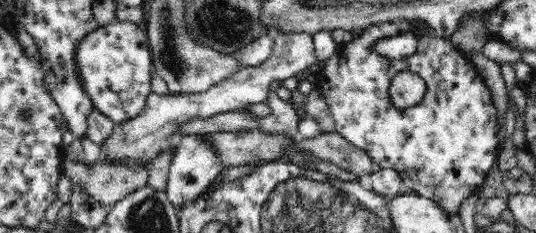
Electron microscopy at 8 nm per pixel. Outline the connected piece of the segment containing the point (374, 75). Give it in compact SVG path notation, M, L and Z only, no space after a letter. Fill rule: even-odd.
M378 23L361 31L353 31L352 40L337 47L337 53L324 65L314 80L321 87L322 96L330 106L336 132L364 150L377 168L398 171L404 183L404 190L412 189L408 191L431 199L450 214L458 214L460 203L470 195L478 193L478 189L484 185L488 171L496 162L496 154L501 148L497 109L484 78L476 67L474 68L470 59L454 48L449 37L436 37L428 31L428 35L420 37L418 50L404 60L384 58L373 51L373 43L377 39L398 35L404 26L405 23ZM405 71L417 73L424 79L426 93L422 101L414 107L396 109L389 96L389 85L398 72Z

